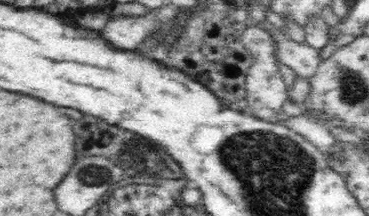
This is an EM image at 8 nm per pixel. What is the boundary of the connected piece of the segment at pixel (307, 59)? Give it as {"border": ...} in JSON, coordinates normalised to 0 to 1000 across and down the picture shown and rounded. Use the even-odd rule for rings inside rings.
{"border":[[[756,139],[737,162],[751,185],[759,282],[799,319],[818,356],[835,361],[856,338],[867,301],[864,231],[840,218],[832,199],[810,204],[778,181]]]}

